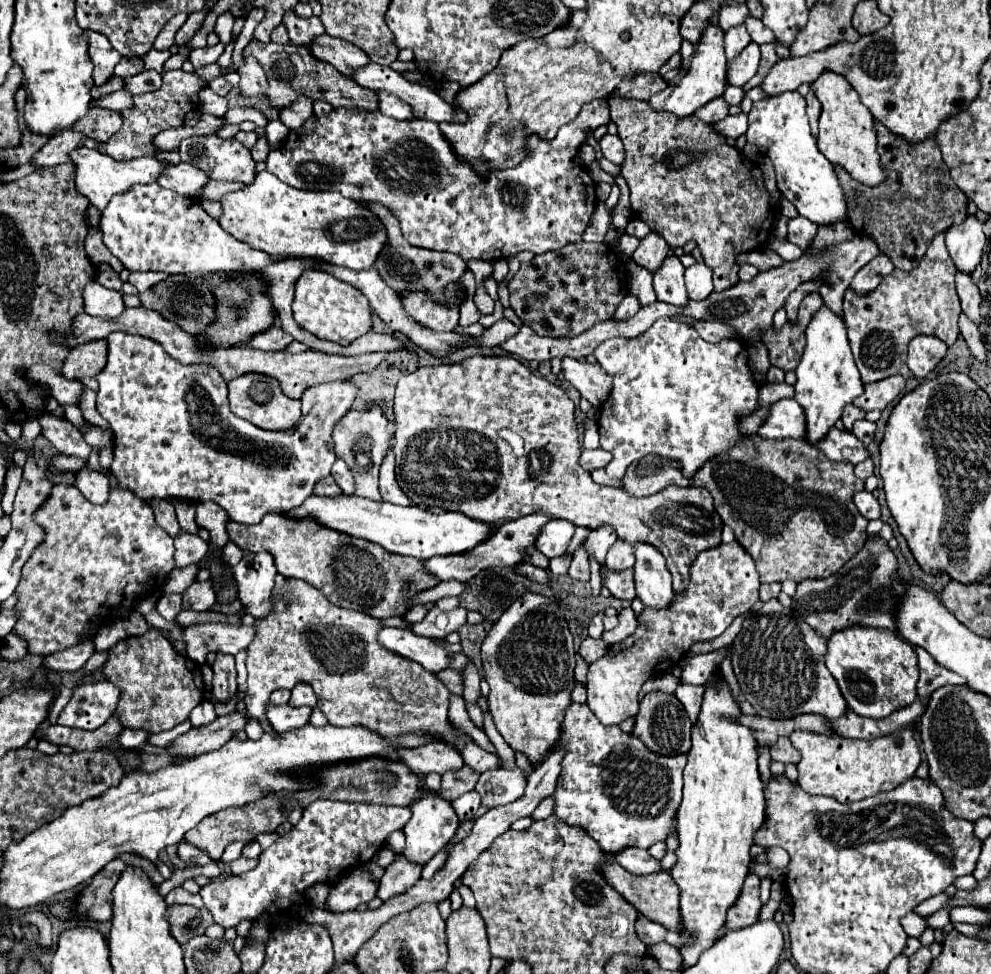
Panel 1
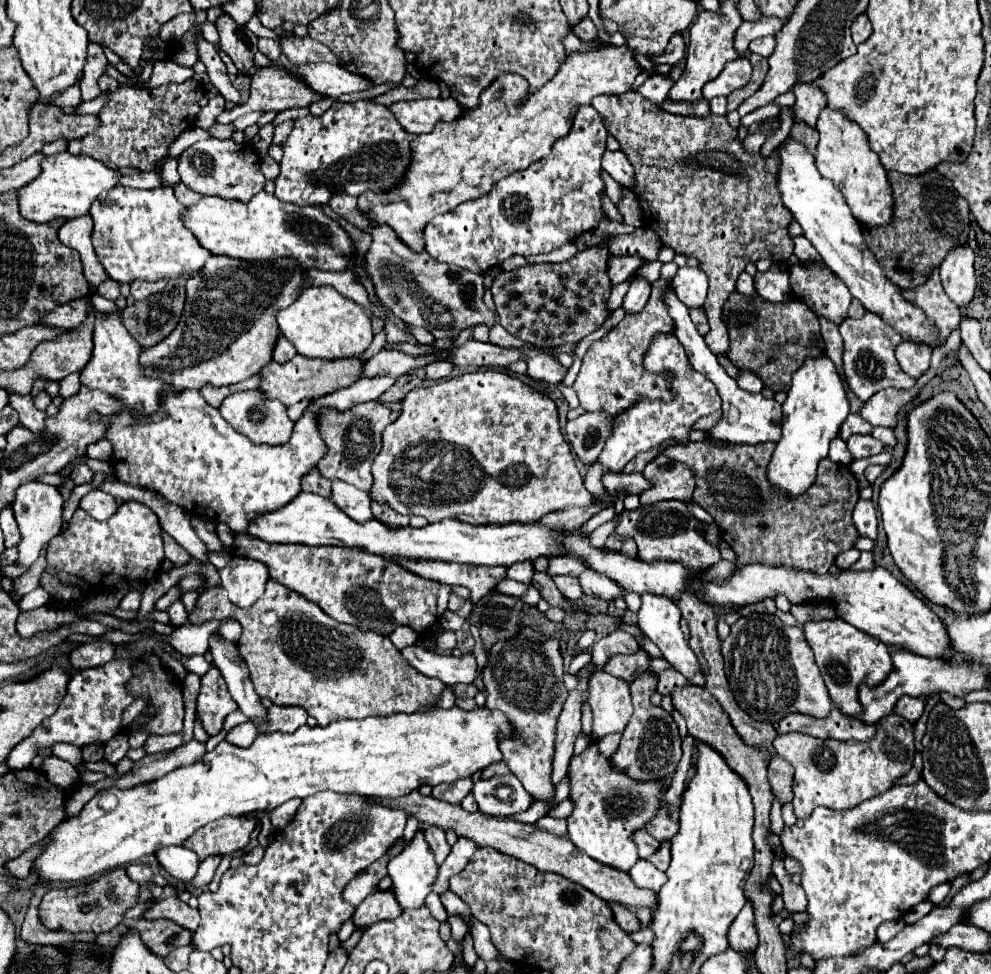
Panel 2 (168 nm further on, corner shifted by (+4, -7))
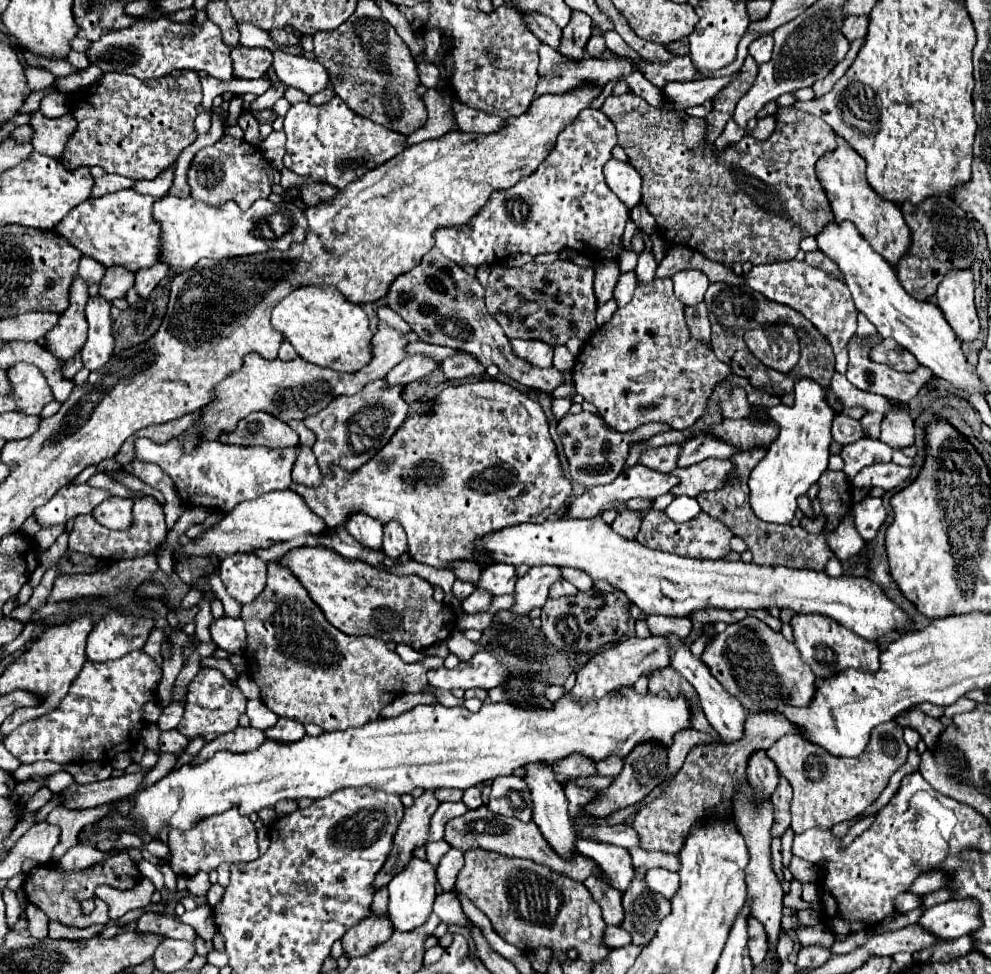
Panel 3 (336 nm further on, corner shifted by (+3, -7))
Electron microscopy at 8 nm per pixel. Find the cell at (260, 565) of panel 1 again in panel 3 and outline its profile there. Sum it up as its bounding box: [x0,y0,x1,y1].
[219,554,267,604]

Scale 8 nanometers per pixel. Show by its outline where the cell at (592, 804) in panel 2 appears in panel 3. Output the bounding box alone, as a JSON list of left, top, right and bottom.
[577,838,635,892]

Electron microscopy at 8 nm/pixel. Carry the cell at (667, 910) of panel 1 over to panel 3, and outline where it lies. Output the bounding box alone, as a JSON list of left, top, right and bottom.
[443,806,601,882]

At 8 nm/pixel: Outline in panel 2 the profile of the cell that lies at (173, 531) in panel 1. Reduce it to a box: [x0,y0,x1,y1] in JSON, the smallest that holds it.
[162,532,190,566]

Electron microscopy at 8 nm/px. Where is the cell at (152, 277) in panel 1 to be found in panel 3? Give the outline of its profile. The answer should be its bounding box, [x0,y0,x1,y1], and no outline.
[135,264,169,298]

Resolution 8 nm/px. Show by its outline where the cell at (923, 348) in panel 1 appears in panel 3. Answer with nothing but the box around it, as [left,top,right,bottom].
[869,338,919,372]

